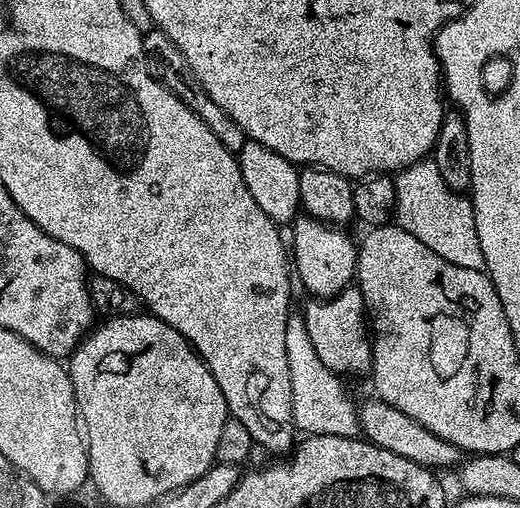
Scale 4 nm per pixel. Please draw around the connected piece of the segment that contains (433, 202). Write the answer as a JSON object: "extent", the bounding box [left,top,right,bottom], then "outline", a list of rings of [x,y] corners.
{"extent":[394,158,487,271],"outline":[[[424,158],[410,164],[394,177],[395,214],[394,223],[409,230],[413,238],[425,242],[433,254],[453,262],[453,266],[465,266],[465,270],[484,271],[487,267],[485,253],[481,251],[481,238],[477,238],[475,211],[466,195],[445,186],[441,170],[437,170],[434,158]]]}

